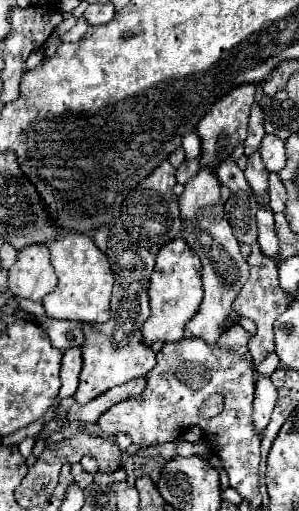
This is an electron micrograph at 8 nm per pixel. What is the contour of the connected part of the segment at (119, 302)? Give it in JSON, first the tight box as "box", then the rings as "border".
{"box":[73,219,155,405],"border":[[[115,219],[111,227],[99,227],[93,239],[97,239],[97,247],[109,257],[113,267],[113,297],[111,297],[111,319],[101,325],[83,323],[83,369],[79,375],[79,389],[73,395],[77,403],[85,405],[91,399],[99,397],[103,391],[123,385],[131,379],[147,375],[155,367],[155,353],[151,347],[141,343],[141,325],[151,315],[149,311],[149,277],[155,267],[155,255],[147,249],[135,245],[135,241],[123,231],[121,219]]]}

